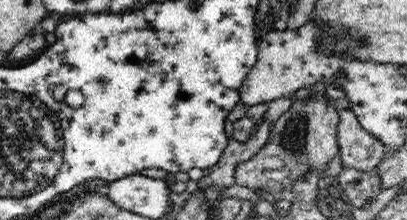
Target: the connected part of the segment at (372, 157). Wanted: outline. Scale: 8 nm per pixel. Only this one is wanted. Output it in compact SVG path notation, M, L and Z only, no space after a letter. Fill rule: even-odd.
M351 108L339 111L337 141L346 169L372 171L388 153L387 146L360 125Z

